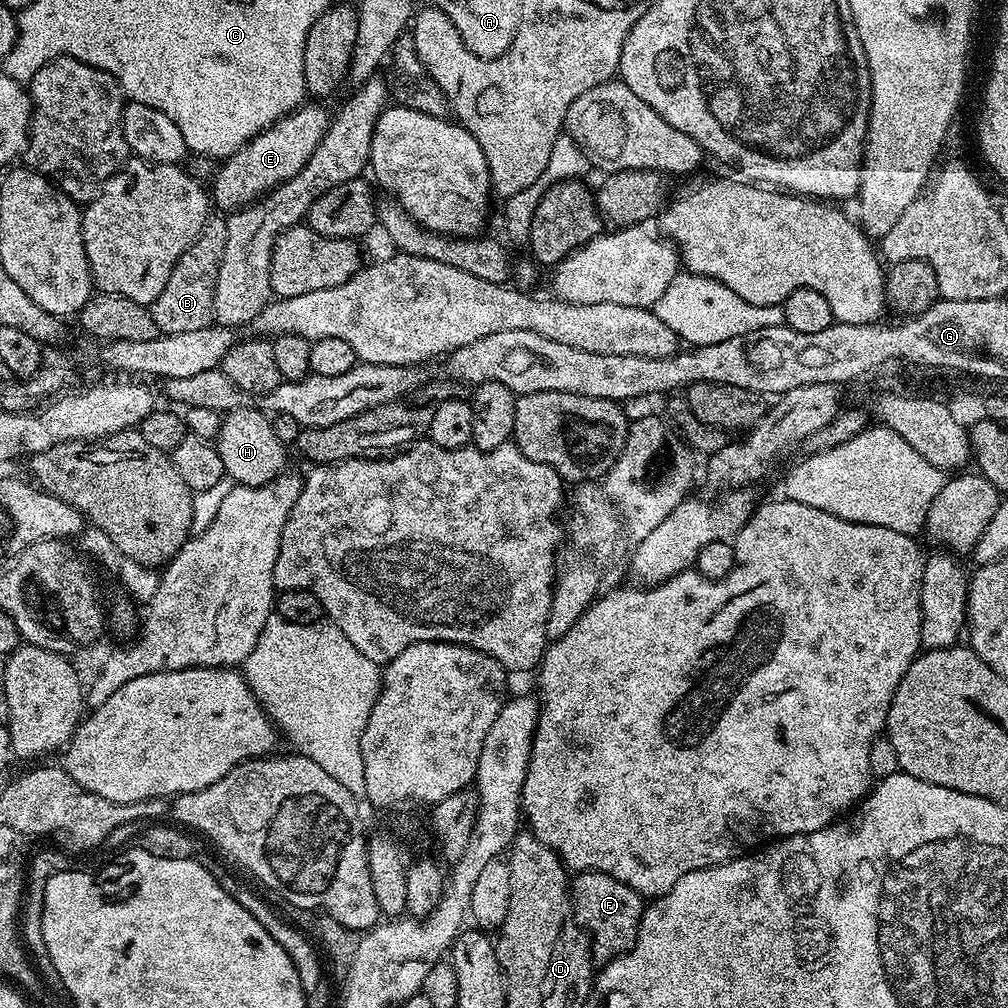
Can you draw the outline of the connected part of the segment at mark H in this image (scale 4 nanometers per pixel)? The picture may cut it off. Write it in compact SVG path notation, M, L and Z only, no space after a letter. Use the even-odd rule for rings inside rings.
M245 406L227 413L221 419L220 433L216 436L214 447L222 458L225 477L237 485L257 488L269 484L285 471L286 445L278 442L278 434L274 434L272 429L272 420L259 407Z

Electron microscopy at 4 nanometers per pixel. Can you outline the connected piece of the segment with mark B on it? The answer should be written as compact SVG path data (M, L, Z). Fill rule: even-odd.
M210 218L202 226L202 230L186 246L182 258L170 270L166 278L166 286L162 286L162 294L152 303L150 309L154 322L161 333L182 334L183 331L202 330L213 323L212 293L216 290L216 275L222 262L222 254L226 250L227 219Z

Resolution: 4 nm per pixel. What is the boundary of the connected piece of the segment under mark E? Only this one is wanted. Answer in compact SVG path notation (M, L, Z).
M308 102L283 116L276 124L272 124L265 132L260 132L236 149L224 164L215 169L211 177L210 200L213 205L227 210L239 210L256 203L262 196L268 195L273 188L294 178L310 162L320 140L328 132L330 112L319 108L319 103Z

